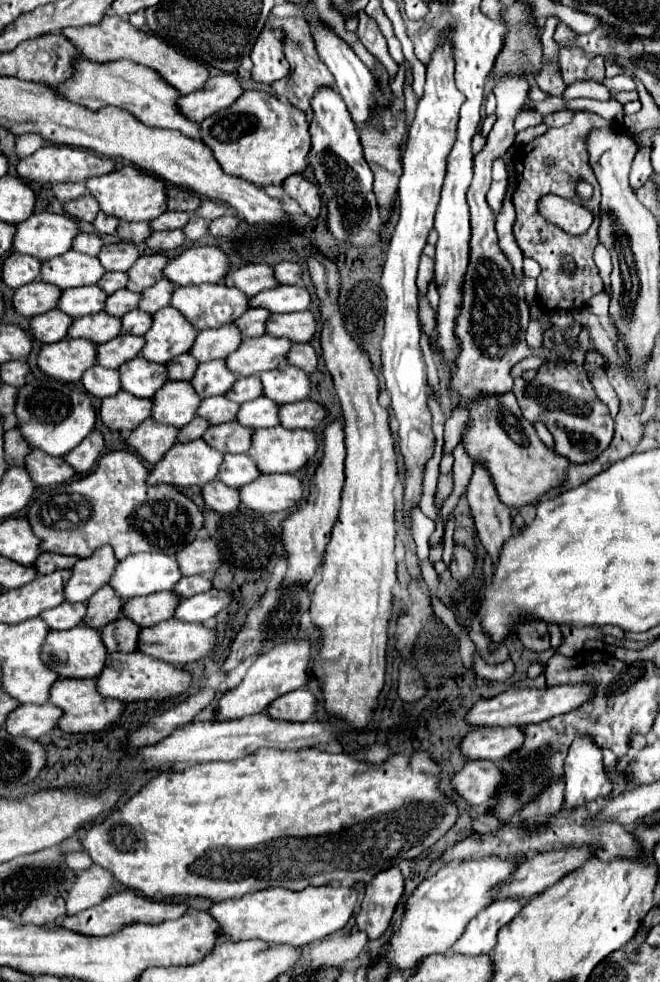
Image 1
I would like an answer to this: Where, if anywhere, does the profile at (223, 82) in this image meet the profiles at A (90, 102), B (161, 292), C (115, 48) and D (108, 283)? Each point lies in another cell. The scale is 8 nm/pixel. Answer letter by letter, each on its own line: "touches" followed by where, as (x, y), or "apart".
A: touches (184, 114)
B: apart
C: touches (196, 90)
D: apart

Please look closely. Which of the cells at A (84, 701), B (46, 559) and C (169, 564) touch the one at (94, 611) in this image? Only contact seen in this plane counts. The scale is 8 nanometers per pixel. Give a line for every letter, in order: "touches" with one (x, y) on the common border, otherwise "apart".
A: apart
B: apart
C: touches (116, 592)

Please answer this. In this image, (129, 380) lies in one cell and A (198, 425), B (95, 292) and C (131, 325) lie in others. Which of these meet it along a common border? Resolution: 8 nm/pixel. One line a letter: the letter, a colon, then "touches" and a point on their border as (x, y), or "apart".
A: apart
B: apart
C: apart

